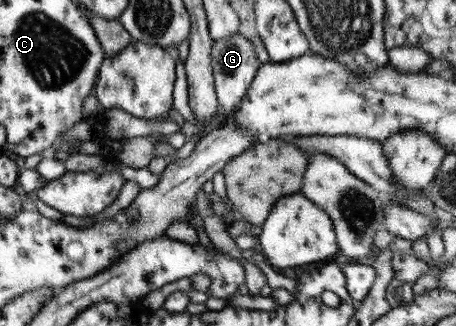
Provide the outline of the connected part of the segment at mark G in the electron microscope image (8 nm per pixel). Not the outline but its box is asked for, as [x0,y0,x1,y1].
[210,33,260,116]

